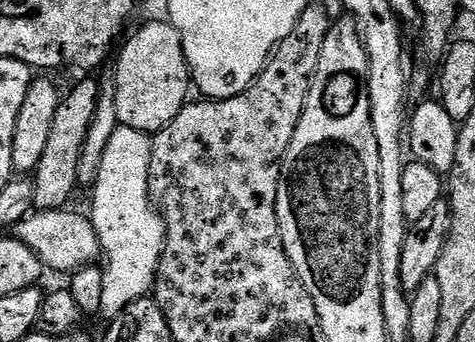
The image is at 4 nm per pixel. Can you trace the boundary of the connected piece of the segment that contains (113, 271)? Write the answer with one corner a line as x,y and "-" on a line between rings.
121,124
112,134
98,179
94,182
94,207
88,217
94,223
104,255
104,304
101,313
113,320
128,304
153,291
158,265
166,247
166,224
150,196
151,135

